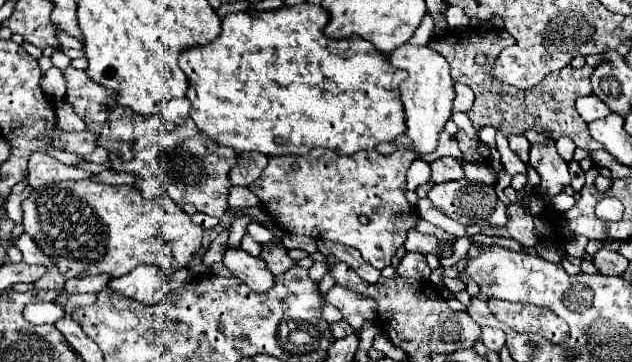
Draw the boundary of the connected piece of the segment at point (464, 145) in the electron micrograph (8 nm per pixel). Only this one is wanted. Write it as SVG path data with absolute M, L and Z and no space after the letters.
M458 131L455 135L460 151L466 161L480 161L486 163L486 159L490 159L490 148L480 141L480 139L468 139L464 135L464 131Z

